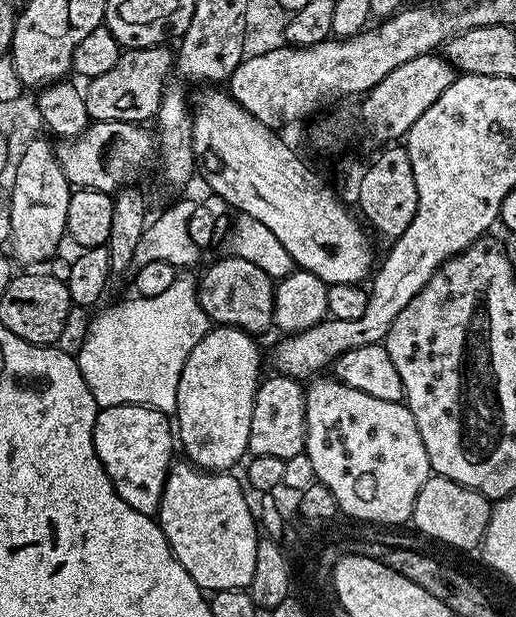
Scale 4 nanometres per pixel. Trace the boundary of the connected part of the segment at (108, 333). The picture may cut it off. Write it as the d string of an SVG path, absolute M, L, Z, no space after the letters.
M176 276L173 287L169 287L162 295L136 296L134 300L128 303L127 309L119 305L115 313L99 313L96 317L94 314L90 318L87 337L77 356L79 370L96 406L149 405L165 415L174 414L177 407L177 383L181 379L185 359L189 359L189 351L201 343L209 328L206 316L195 317L199 309L196 278Z

